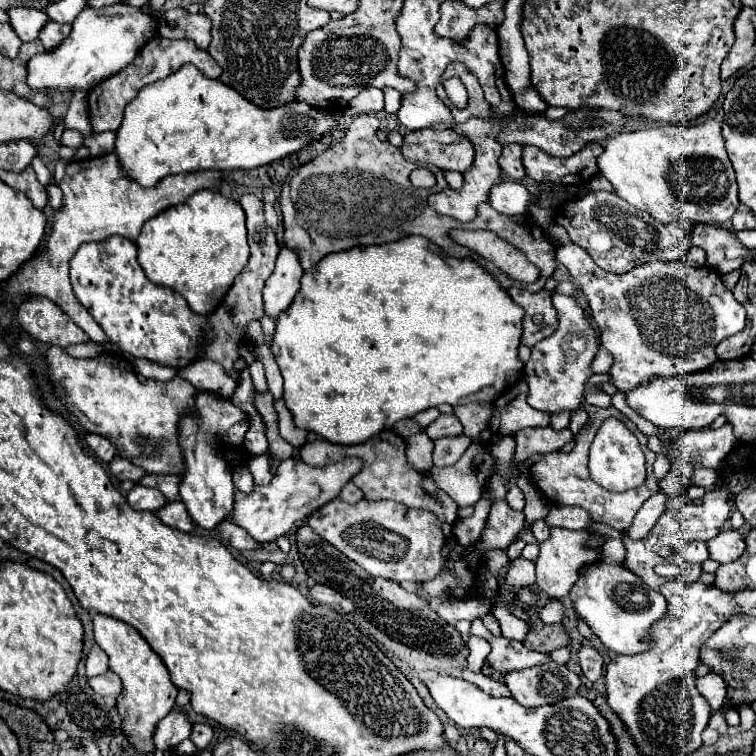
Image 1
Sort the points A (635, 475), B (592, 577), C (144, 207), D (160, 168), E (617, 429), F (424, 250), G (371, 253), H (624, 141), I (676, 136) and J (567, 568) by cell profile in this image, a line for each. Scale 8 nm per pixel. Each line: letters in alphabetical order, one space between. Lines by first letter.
A E
B
C
D
F G
H I
J

